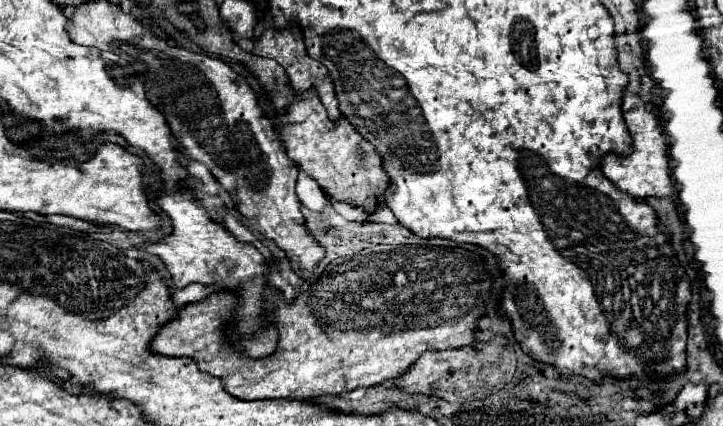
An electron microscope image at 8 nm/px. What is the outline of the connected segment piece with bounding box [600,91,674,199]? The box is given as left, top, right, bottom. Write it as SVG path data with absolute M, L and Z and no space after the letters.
M626 91L622 97L622 115L626 121L626 127L632 135L632 153L630 155L616 155L616 153L608 153L602 157L600 161L600 169L602 173L622 191L628 193L636 199L644 199L644 197L664 197L672 193L672 177L668 179L668 153L666 153L666 137L662 135L656 117L646 111L644 101Z

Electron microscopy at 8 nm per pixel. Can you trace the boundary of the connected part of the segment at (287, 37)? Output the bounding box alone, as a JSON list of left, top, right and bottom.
[252,25,340,121]

